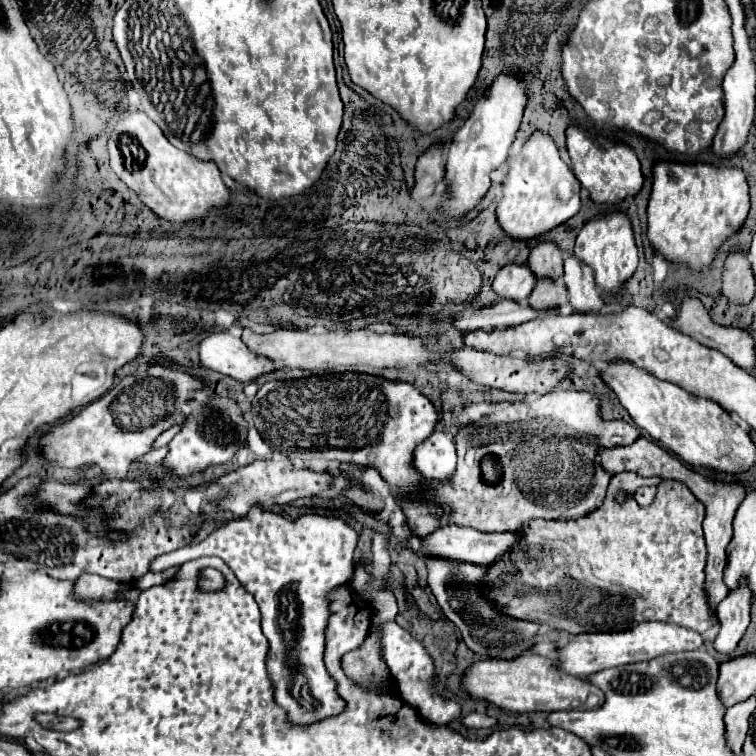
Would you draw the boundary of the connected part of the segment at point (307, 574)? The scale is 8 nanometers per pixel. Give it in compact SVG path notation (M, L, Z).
M254 506L248 516L216 528L204 542L196 546L184 546L184 548L178 548L174 552L168 552L156 558L150 564L150 572L162 572L166 568L172 568L176 564L180 566L200 556L222 558L260 606L262 632L270 644L266 666L268 666L270 682L274 686L276 704L286 710L288 722L308 728L326 718L338 716L346 710L346 702L338 694L338 684L324 666L324 650L326 650L324 644L326 644L326 628L328 628L328 618L330 618L328 596L336 586L342 586L350 580L354 572L352 552L354 552L356 542L358 542L358 534L350 526L346 526L342 520L318 516L318 514L306 514L306 516L300 516L296 522L292 522L280 514Z

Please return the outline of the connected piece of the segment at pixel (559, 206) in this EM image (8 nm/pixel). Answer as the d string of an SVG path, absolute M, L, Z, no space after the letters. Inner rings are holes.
M536 132L520 150L520 154L516 158L510 160L510 170L508 170L508 178L504 182L504 194L502 200L496 208L496 218L498 224L502 228L502 232L512 238L512 240L534 240L546 232L550 232L552 228L564 224L566 220L570 220L572 216L576 216L580 212L580 182L574 178L574 174L568 170L566 162L560 156L560 150L556 148L554 140L548 134L540 134Z

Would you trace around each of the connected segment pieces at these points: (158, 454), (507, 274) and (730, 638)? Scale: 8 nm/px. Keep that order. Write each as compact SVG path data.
M167 446L154 449L135 460L136 463L155 464L160 462L167 454Z
M510 264L510 266L500 268L500 272L496 274L496 278L492 282L492 290L500 298L508 298L520 306L526 306L534 284L536 284L536 278L528 270L528 266Z
M742 584L736 594L728 594L724 602L720 602L720 606L716 608L716 616L720 620L720 632L714 640L714 648L722 656L730 656L738 648L738 642L742 640L750 622L748 588Z

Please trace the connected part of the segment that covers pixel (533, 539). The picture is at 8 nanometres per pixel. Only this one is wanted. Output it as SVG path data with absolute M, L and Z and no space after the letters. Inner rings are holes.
M620 472L616 476L612 476L610 486L608 486L608 494L604 504L582 516L576 520L528 520L518 528L518 546L512 548L510 552L506 552L502 558L494 560L492 564L488 564L490 568L486 568L486 574L478 580L480 588L486 592L486 596L496 604L494 610L496 612L504 612L504 616L510 616L514 620L528 620L528 622L536 622L540 626L548 626L552 630L566 630L570 634L582 634L582 632L620 632L626 628L632 628L640 622L646 620L660 620L660 622L670 622L670 624L678 624L684 628L692 628L698 632L706 632L708 628L712 628L714 624L718 624L716 616L710 618L710 610L706 606L706 598L702 592L702 582L704 582L704 562L706 562L706 546L704 546L704 536L702 536L702 520L704 520L704 506L692 496L692 492L680 484L680 482L662 482L660 478L642 478L638 474L630 474L630 472ZM640 486L656 486L656 498L650 506L638 506L638 502L634 500L634 492ZM618 490L626 490L628 492L628 500L624 504L618 504L614 500L614 494Z

